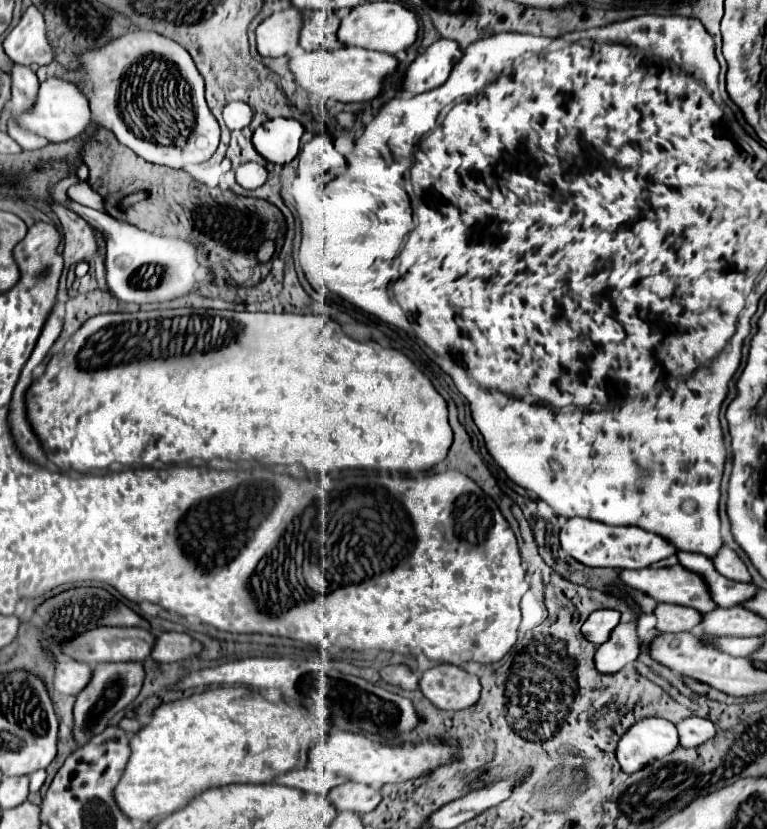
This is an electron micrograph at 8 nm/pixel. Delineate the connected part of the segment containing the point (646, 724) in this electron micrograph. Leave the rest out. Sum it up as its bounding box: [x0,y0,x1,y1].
[617,717,679,773]

